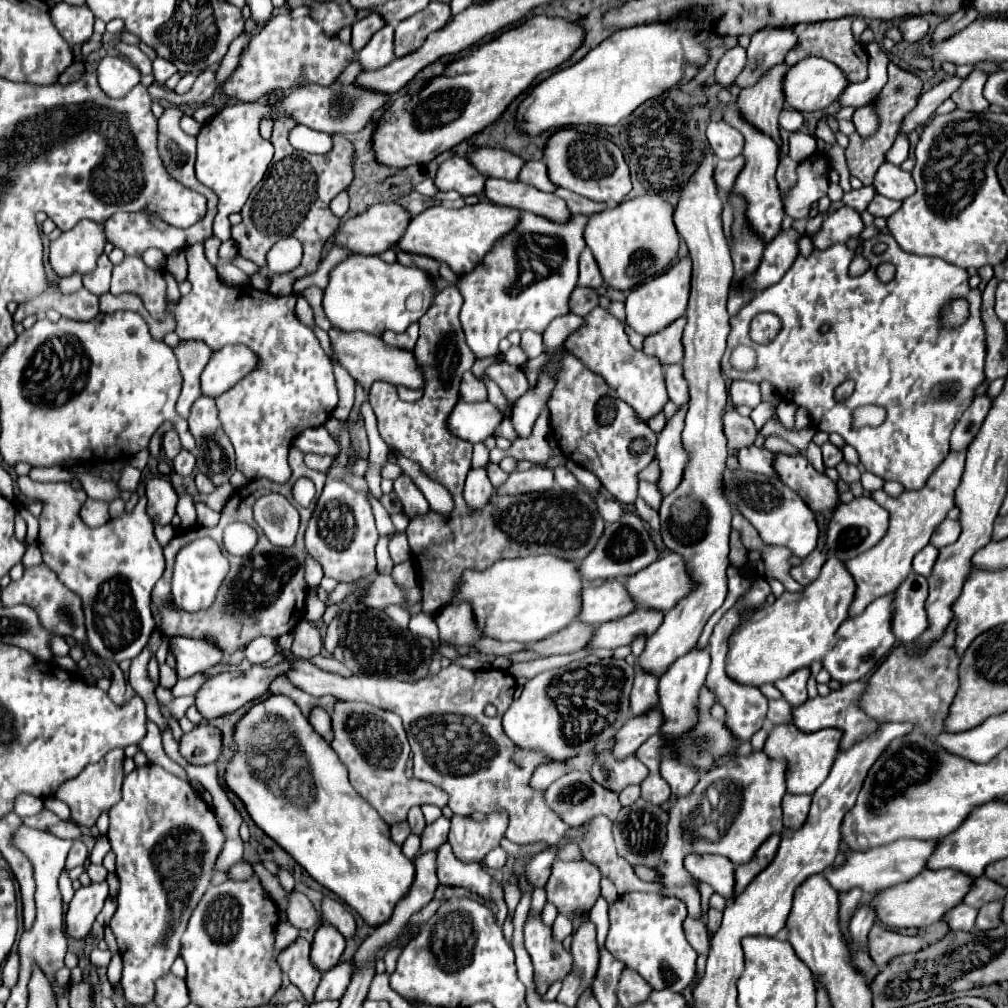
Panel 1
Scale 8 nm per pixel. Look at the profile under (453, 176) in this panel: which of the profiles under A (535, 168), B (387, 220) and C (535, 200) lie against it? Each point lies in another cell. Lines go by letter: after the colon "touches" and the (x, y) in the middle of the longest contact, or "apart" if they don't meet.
A: apart
B: apart
C: touches (485, 185)

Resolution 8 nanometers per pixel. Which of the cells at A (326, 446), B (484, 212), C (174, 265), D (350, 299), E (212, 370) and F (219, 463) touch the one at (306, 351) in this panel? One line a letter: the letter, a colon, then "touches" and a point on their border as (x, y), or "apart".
A: touches (306, 429)
B: apart
C: touches (186, 263)
D: apart
E: touches (244, 375)
F: touches (225, 434)

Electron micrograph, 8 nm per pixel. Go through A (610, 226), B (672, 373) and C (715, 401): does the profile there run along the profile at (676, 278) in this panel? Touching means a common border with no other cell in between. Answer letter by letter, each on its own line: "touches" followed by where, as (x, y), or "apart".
A: touches (653, 278)
B: apart
C: touches (690, 284)

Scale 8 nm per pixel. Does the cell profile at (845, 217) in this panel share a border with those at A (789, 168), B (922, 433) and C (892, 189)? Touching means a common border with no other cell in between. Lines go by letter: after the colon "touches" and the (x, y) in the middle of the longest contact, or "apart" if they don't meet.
A: apart
B: touches (829, 246)
C: apart

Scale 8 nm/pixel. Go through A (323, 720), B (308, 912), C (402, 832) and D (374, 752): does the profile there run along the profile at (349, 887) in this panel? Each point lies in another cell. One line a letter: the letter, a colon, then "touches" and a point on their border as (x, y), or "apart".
A: touches (318, 733)
B: apart
C: touches (391, 837)
D: touches (355, 789)

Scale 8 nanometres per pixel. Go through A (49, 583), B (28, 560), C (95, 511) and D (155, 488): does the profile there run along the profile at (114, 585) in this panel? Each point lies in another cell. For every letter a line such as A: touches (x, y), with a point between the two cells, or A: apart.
A: touches (73, 593)
B: touches (41, 551)
C: touches (86, 523)
D: touches (147, 512)

